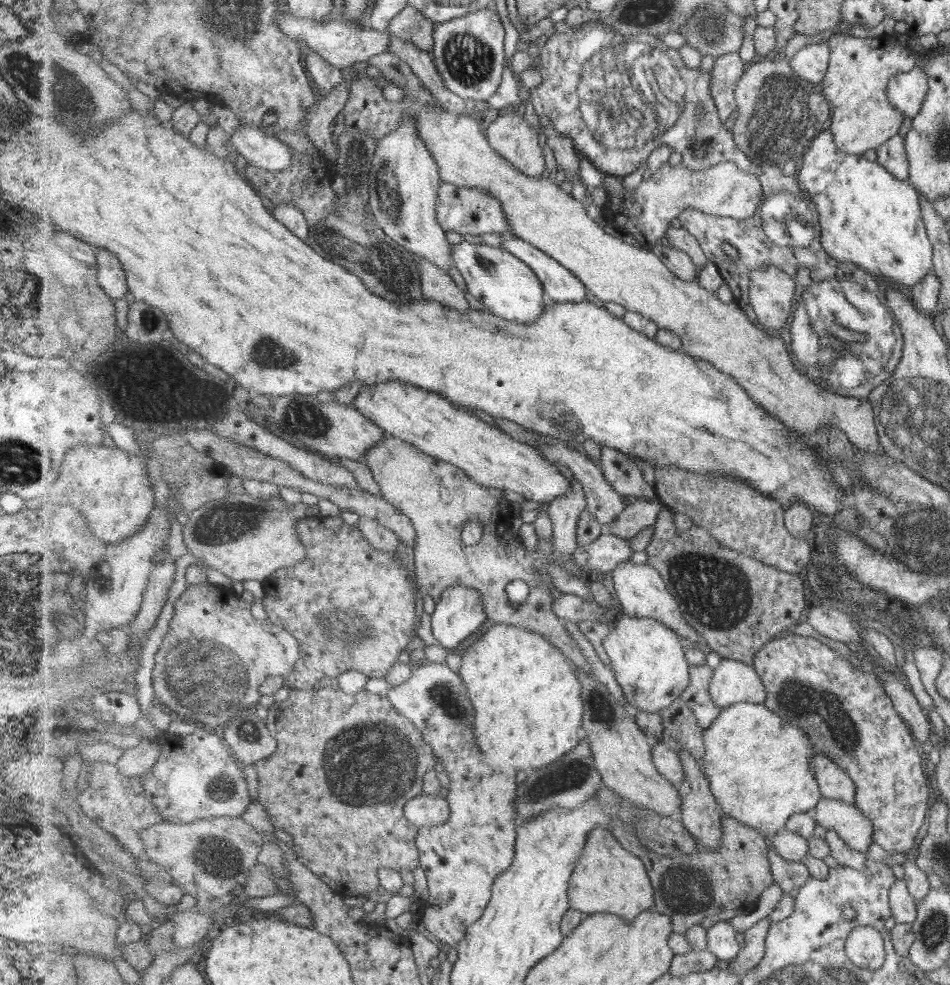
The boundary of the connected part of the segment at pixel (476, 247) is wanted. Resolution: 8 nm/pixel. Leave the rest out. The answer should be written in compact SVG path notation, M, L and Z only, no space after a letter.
M462 240L453 246L453 259L470 294L479 299L491 313L523 324L537 321L541 318L541 313L545 313L545 308L548 308L549 299L544 284L528 263L507 249Z

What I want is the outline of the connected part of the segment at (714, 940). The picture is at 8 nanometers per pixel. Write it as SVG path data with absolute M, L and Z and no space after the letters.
M723 920L708 929L708 949L721 960L733 961L741 952L737 932L729 920Z

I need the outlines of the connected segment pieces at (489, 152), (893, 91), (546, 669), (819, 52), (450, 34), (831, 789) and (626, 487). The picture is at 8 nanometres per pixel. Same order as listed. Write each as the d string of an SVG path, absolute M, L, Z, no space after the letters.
M366 70L361 72L361 77L369 77L371 86L367 86L363 80L353 82L353 94L349 104L343 110L343 122L345 126L353 127L365 126L368 134L375 136L376 140L385 138L387 134L392 134L398 126L405 121L405 117L413 115L417 121L420 138L427 144L429 151L433 154L435 161L440 167L440 176L443 184L454 186L455 188L481 188L489 190L498 202L504 208L505 215L511 224L511 231L521 240L533 244L540 248L545 254L555 258L557 262L569 268L590 290L590 292L602 302L615 302L622 305L627 311L638 312L647 318L655 321L659 328L665 328L677 333L684 340L682 350L689 353L693 358L697 357L703 361L709 361L723 371L726 375L733 377L739 385L747 389L753 400L761 403L768 412L776 419L779 419L789 429L800 434L815 435L817 430L823 424L833 424L839 430L843 430L848 435L849 440L856 448L859 448L863 454L882 454L881 444L879 442L879 426L876 419L876 410L868 399L845 397L834 393L833 389L825 390L825 386L817 385L813 382L814 377L806 376L794 355L789 354L790 346L785 344L785 340L763 328L762 325L756 325L748 314L733 301L725 303L719 300L716 291L710 291L701 286L700 282L680 280L668 266L653 252L653 250L632 245L627 238L618 234L614 230L609 230L599 226L585 208L585 204L573 198L568 191L567 185L555 184L543 176L532 178L506 160L497 150L494 150L489 143L485 130L477 116L472 113L455 115L446 110L439 110L433 106L409 98L403 97L401 101L390 102L385 98L385 90L382 90L381 79L376 77L373 72Z
M919 65L888 80L888 101L907 118L916 116L927 93L928 78Z
M497 623L461 658L460 678L465 678L469 699L477 710L475 734L481 746L481 760L493 771L535 772L558 762L579 744L583 738L585 704L577 668L544 636L524 627Z
M827 39L801 47L791 58L790 65L799 79L807 80L817 89L829 68L831 46Z
M484 8L449 22L435 23L435 46L431 53L437 70L451 92L475 102L488 101L500 89L505 72L505 28L495 8Z
M821 752L814 754L810 770L817 774L817 784L822 797L856 804L858 789L855 780L826 755Z
M603 446L601 448L599 464L609 484L611 484L619 494L624 496L636 496L639 500L642 500L643 496L653 498L654 500L659 498L655 487L649 486L649 484L645 482L643 472L641 472L641 468L639 468L639 464L637 464L633 456L625 454L625 452L621 452L621 450L615 450L613 447Z

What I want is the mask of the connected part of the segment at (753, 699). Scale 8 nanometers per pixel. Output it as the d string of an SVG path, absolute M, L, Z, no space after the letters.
M722 658L721 664L715 669L709 691L713 703L723 709L729 705L737 705L740 703L761 705L768 698L768 692L765 689L763 679L761 679L761 674L757 672L754 666L748 666L743 662L727 658Z

